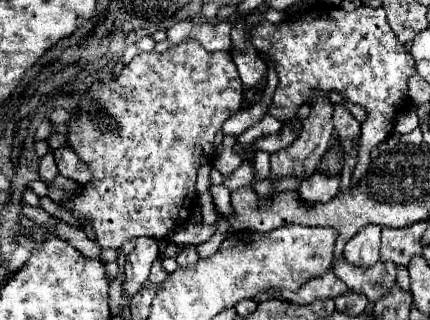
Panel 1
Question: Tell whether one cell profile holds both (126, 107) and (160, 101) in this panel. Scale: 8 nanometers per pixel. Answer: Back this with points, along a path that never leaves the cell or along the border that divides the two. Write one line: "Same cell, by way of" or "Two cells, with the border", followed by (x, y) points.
Same cell, by way of (144, 108)

